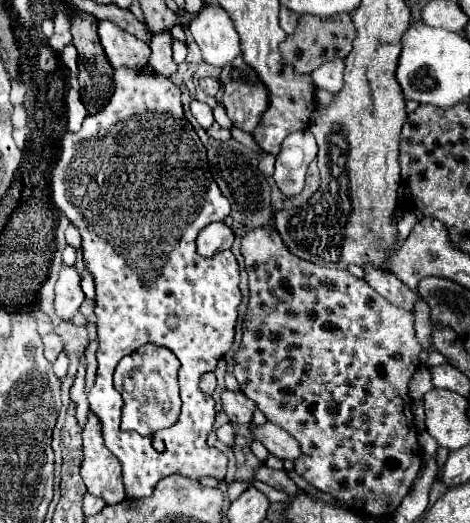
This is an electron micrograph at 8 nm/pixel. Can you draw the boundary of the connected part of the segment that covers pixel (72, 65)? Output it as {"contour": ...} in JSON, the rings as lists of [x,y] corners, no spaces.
{"contour":[[[68,44],[64,50],[62,50],[62,62],[68,66],[68,70],[72,72],[72,74],[76,74],[78,72],[78,68],[76,68],[76,60],[78,60],[78,56],[76,56],[76,48],[74,48],[74,44]]]}

